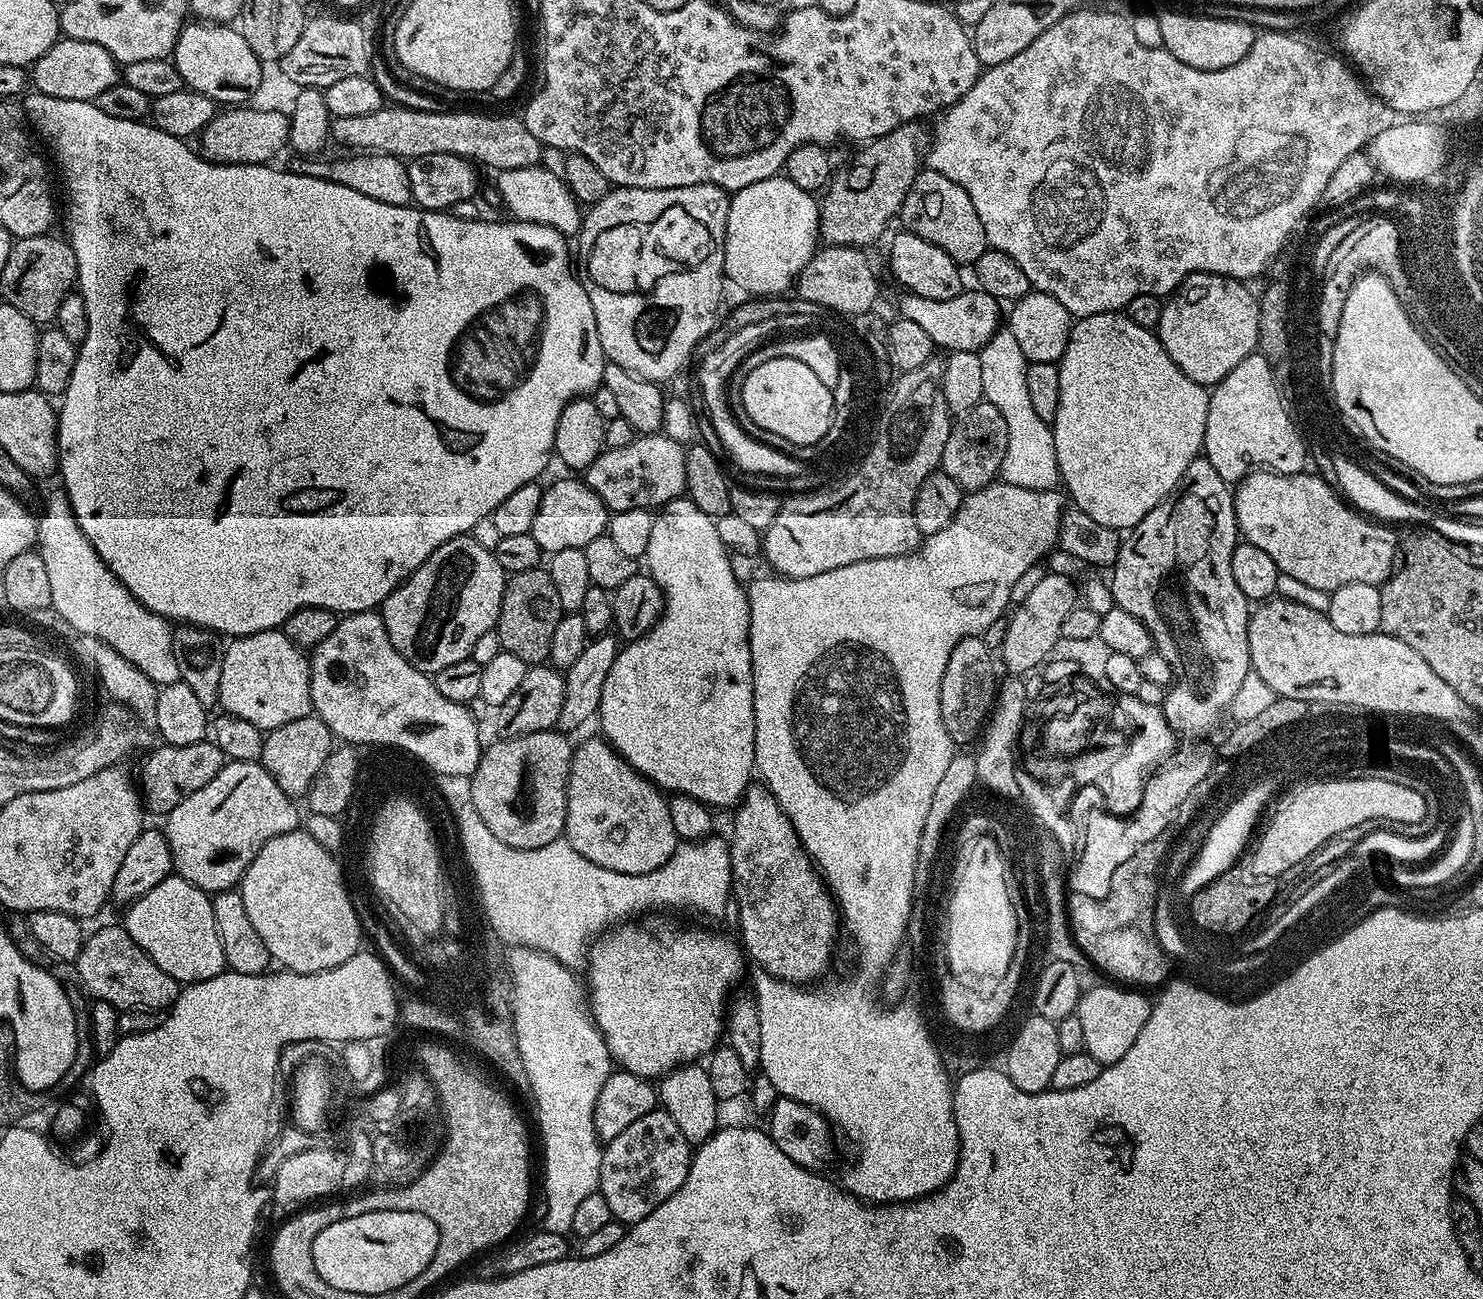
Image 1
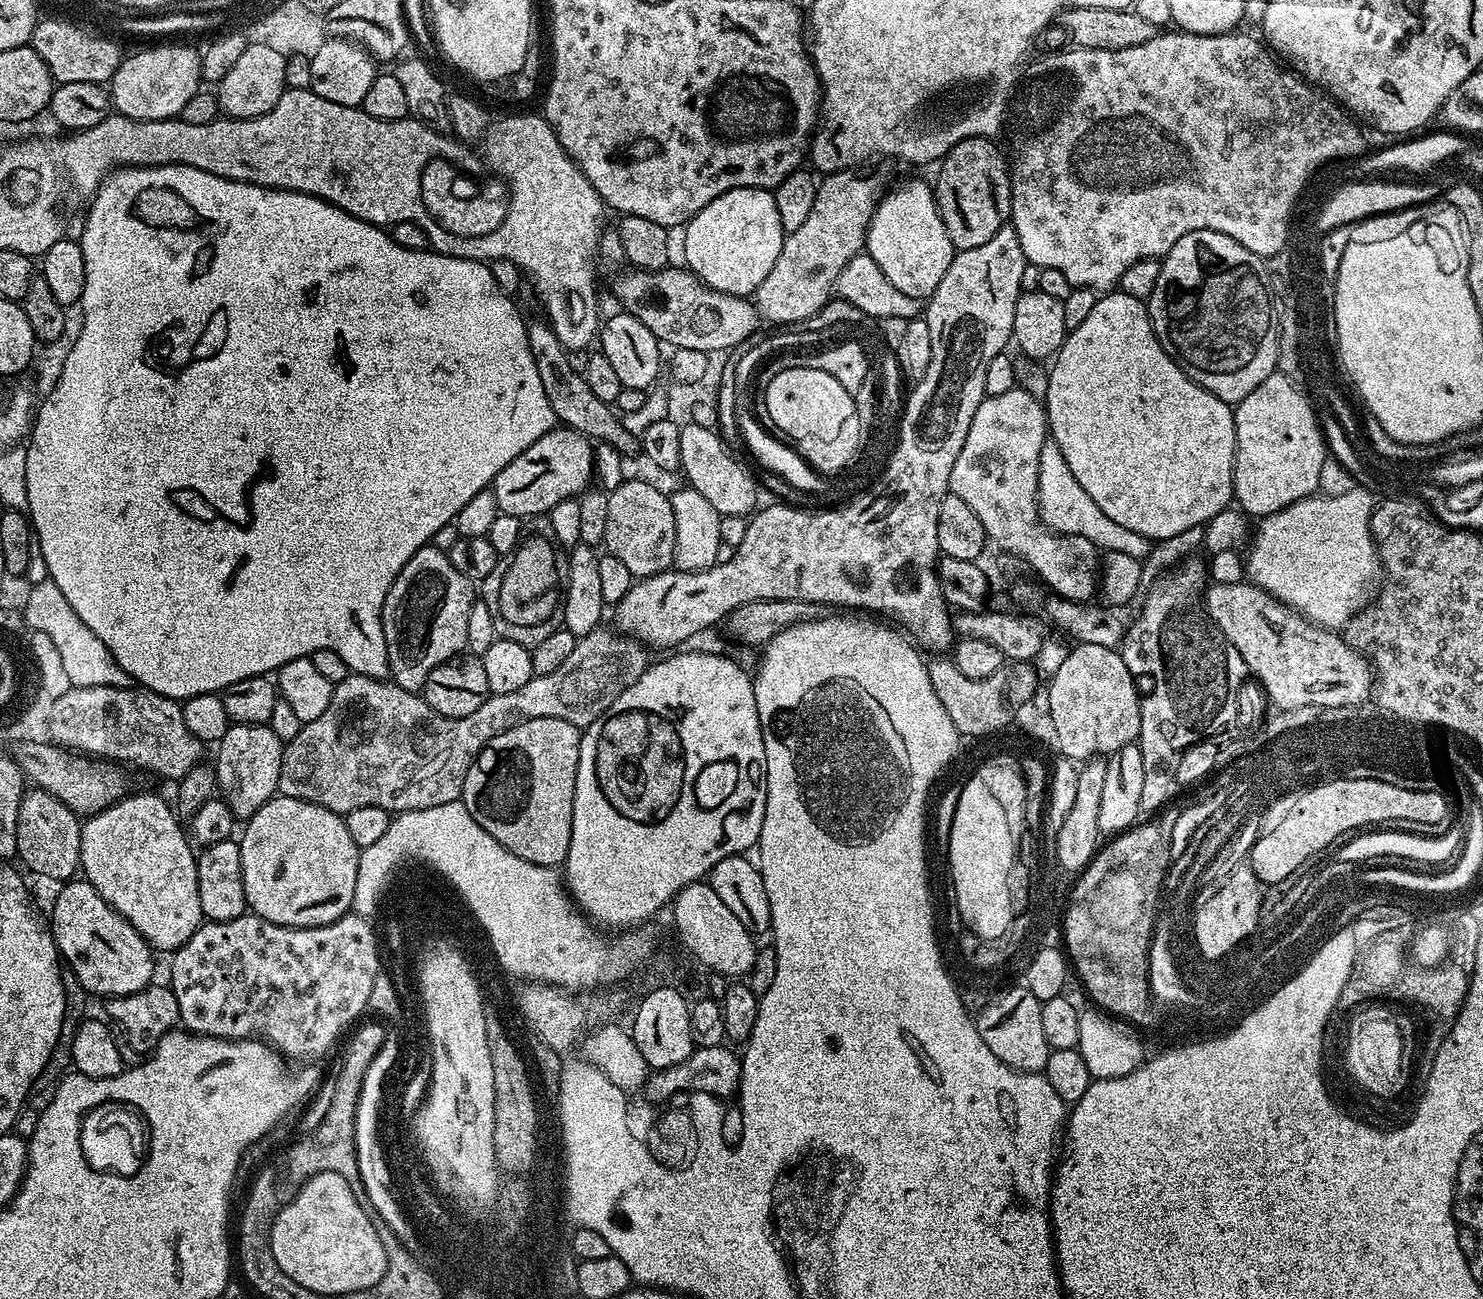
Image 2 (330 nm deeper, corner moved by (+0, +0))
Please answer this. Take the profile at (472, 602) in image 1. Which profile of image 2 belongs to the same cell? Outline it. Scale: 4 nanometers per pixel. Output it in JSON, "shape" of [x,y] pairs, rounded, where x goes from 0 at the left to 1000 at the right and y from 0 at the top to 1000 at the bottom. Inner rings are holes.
{"shape":[[[292,420],[283,422],[282,426],[271,436],[271,442],[268,442],[266,451],[263,451],[258,470],[258,482],[264,513],[263,520],[269,530],[283,533],[290,516],[315,500],[314,481],[320,464],[318,453],[319,447],[306,439],[306,433],[303,433],[301,424]]]}

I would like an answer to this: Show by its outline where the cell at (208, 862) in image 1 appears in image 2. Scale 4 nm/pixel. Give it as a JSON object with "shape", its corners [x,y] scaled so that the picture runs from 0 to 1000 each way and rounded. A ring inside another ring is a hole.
{"shape":[[[157,557],[152,562],[152,565],[147,571],[145,577],[146,585],[144,590],[146,592],[146,605],[148,612],[154,618],[155,624],[160,630],[167,630],[172,627],[179,617],[183,616],[187,612],[189,605],[189,594],[190,593],[190,580],[192,580],[192,570],[185,565],[185,562],[181,560],[179,557],[162,557]]]}

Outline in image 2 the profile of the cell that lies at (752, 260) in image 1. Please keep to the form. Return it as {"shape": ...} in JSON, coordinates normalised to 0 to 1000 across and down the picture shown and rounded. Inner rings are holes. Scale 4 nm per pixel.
{"shape":[[[496,145],[479,156],[468,169],[461,173],[461,200],[465,209],[469,211],[476,220],[484,223],[487,226],[506,229],[514,220],[514,214],[522,208],[522,202],[525,202],[525,196],[527,196],[529,177],[527,168],[525,168],[525,159],[523,150],[517,145]]]}

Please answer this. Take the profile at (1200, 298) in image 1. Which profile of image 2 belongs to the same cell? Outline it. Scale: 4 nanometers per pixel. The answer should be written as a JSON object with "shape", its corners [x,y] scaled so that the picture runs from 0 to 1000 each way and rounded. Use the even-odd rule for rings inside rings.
{"shape":[[[805,177],[802,180],[797,180],[794,186],[782,200],[782,210],[781,211],[781,220],[778,220],[778,226],[773,232],[774,236],[774,244],[777,246],[777,253],[781,260],[781,263],[789,273],[789,276],[798,286],[808,297],[811,297],[816,303],[824,306],[824,309],[829,312],[834,312],[846,297],[851,297],[856,287],[861,286],[860,281],[860,267],[861,259],[860,253],[858,252],[858,244],[857,239],[857,229],[855,228],[854,220],[852,216],[852,200],[848,196],[840,192],[837,186],[832,186],[827,180],[821,180],[821,177]]]}

